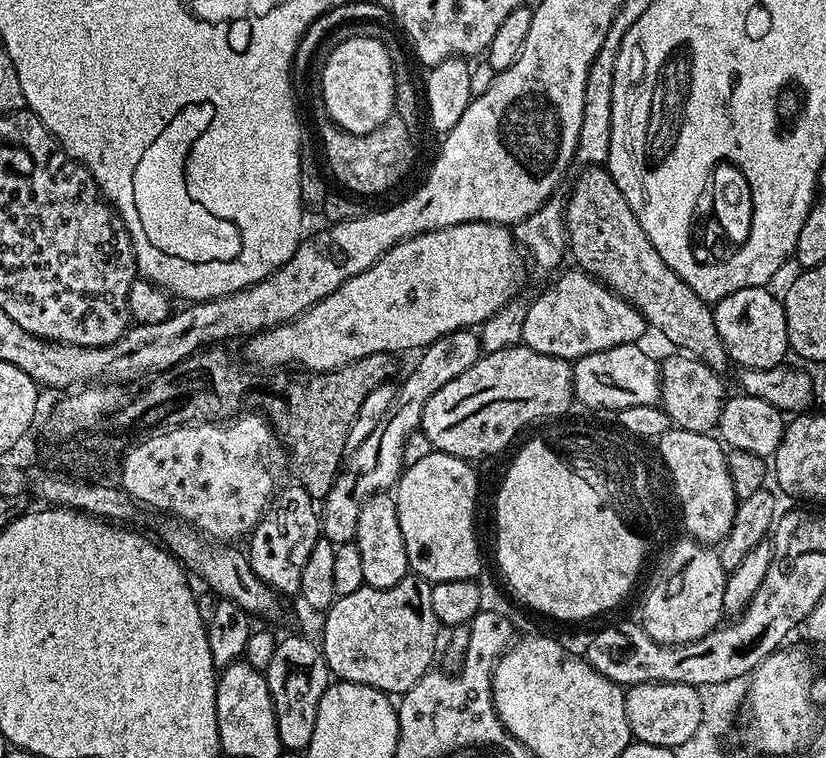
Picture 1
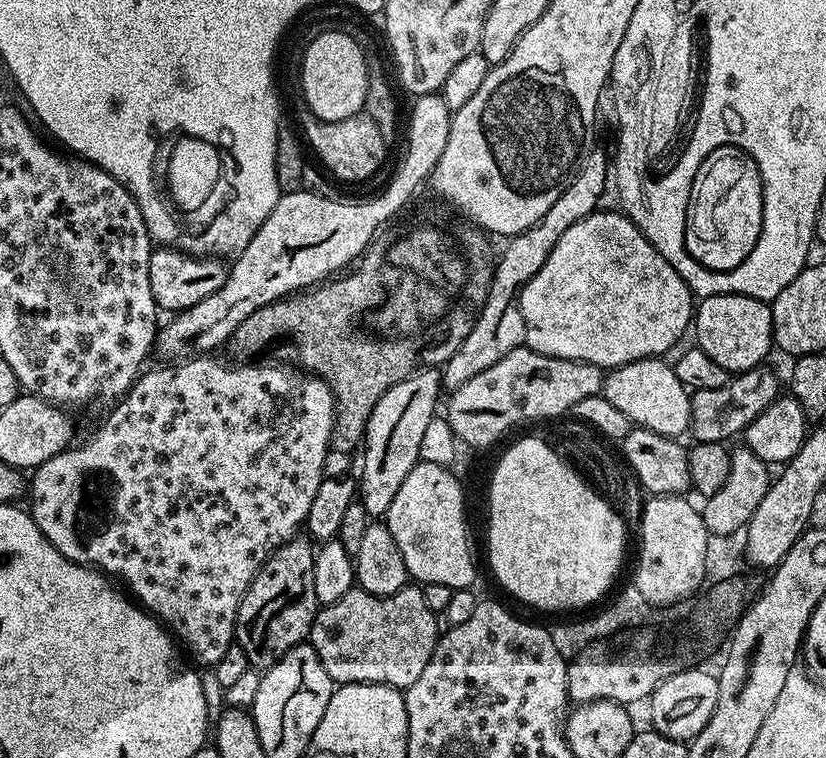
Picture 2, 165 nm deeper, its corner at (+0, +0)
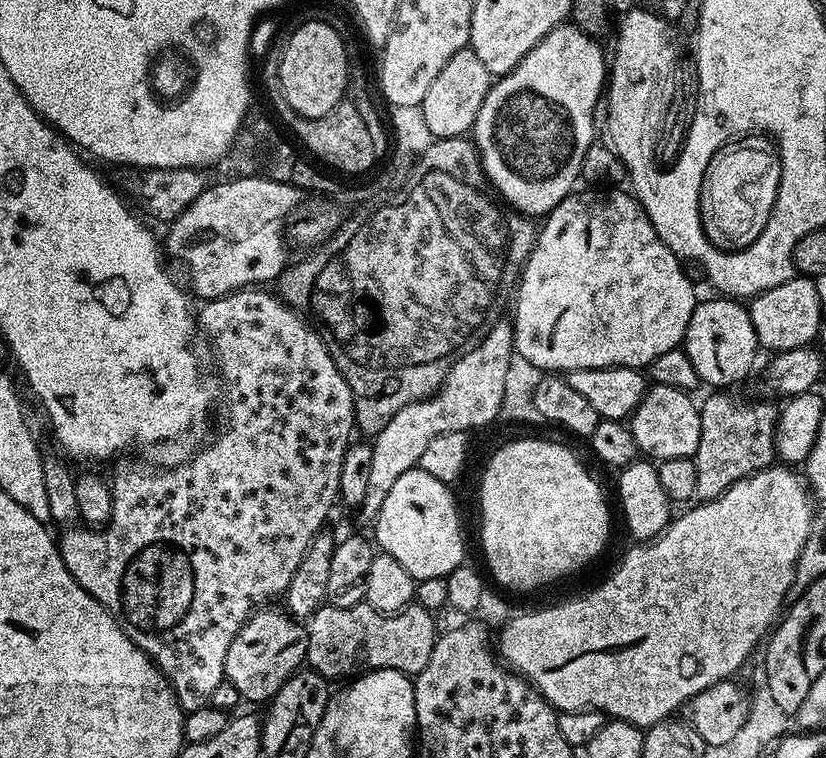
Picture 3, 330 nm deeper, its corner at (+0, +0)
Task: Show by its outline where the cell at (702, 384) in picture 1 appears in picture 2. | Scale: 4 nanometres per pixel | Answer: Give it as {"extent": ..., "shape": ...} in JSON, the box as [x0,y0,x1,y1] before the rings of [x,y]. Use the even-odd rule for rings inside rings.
{"extent":[690,366,780,443],"shape":[[[768,366],[751,368],[735,375],[726,388],[706,390],[702,388],[691,393],[690,434],[697,443],[725,443],[727,439],[743,433],[754,420],[780,394],[777,376]]]}

